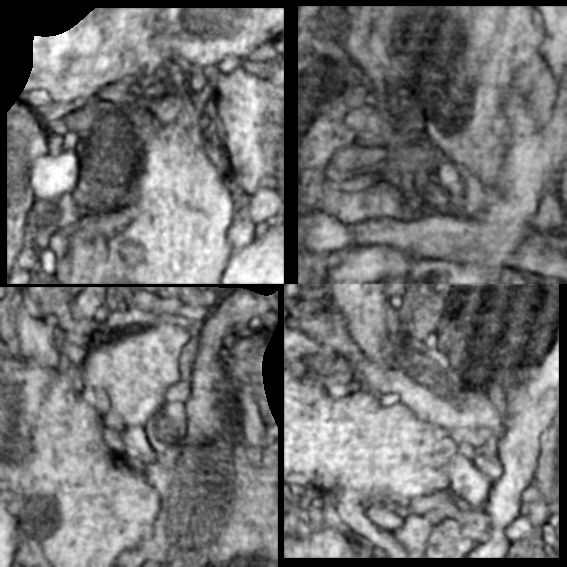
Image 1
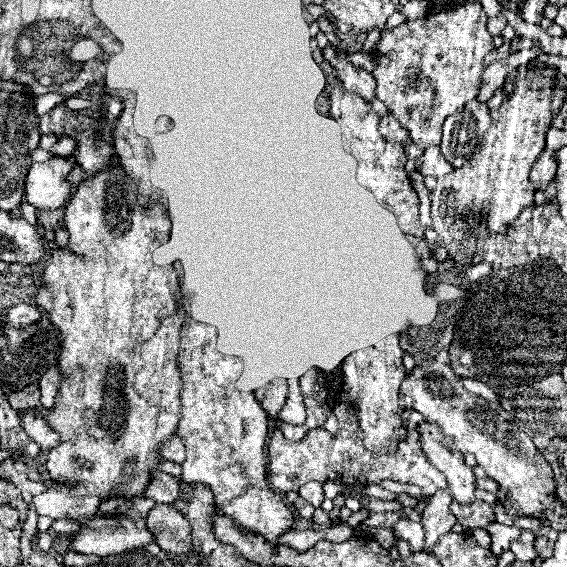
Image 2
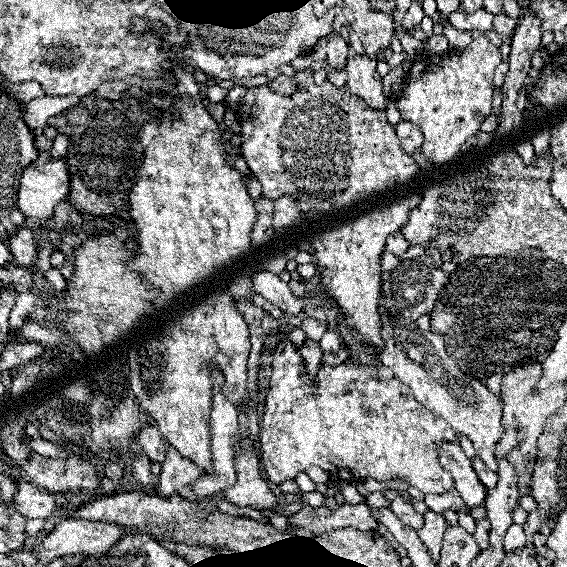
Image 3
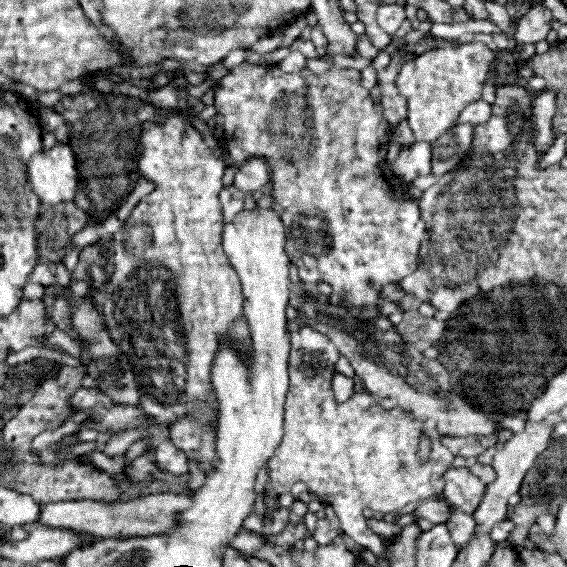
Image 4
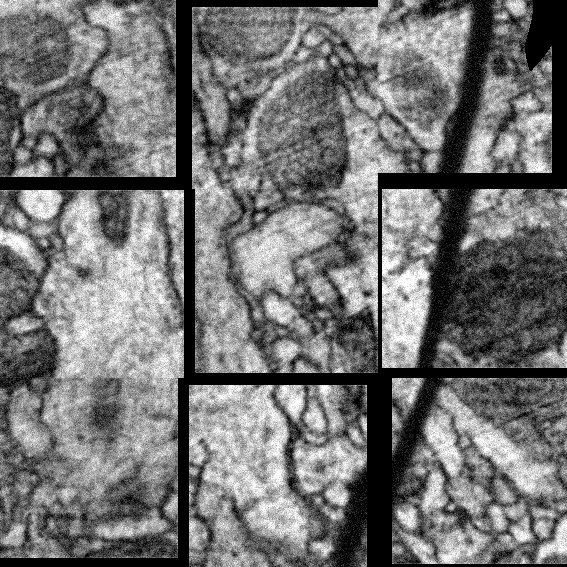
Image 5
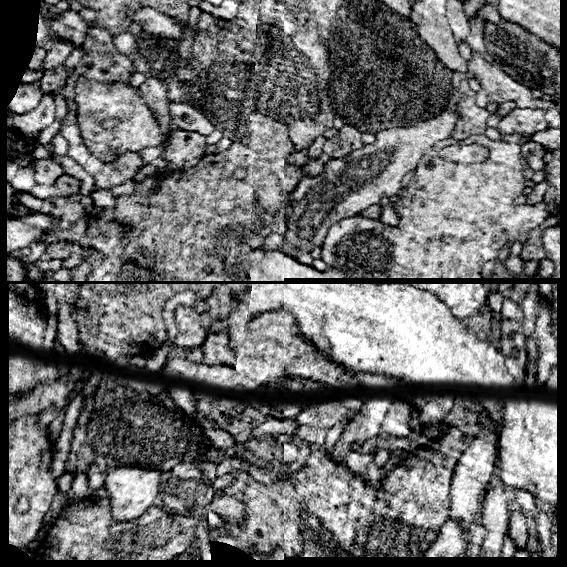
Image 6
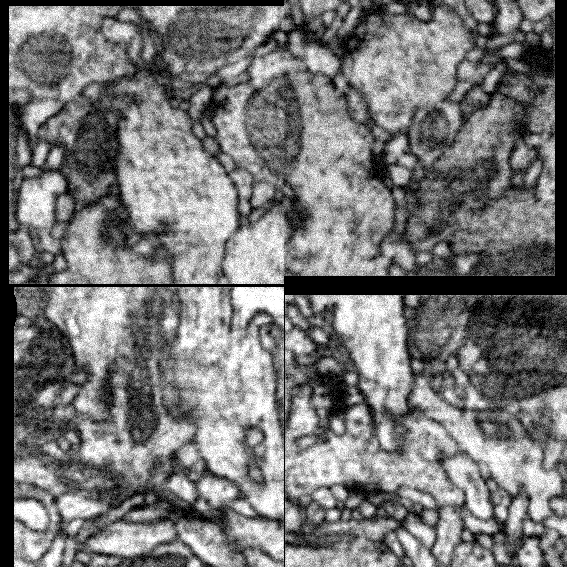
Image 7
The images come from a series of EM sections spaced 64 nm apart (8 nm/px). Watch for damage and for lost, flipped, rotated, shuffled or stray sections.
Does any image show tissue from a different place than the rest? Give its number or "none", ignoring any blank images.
none

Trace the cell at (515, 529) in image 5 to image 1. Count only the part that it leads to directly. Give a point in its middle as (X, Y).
(518, 529)

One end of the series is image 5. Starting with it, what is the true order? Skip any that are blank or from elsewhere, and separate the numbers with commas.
5, 2, 7, 3, 1, 4, 6

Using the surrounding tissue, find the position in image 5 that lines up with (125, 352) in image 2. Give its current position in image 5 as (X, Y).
(126, 365)

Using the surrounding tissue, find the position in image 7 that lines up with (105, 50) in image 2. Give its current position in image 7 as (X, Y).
(96, 58)

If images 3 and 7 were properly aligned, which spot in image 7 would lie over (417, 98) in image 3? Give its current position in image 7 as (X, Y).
(369, 57)

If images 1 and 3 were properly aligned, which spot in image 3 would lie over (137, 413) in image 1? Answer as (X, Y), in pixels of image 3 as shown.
(446, 147)

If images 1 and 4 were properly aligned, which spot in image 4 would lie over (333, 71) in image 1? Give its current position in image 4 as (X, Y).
(51, 356)

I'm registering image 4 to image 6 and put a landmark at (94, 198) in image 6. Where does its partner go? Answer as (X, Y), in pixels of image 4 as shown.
(365, 74)

